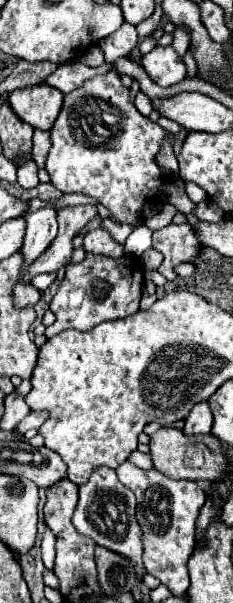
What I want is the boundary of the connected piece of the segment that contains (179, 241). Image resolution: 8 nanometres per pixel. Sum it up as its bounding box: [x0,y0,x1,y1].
[153,223,199,281]

